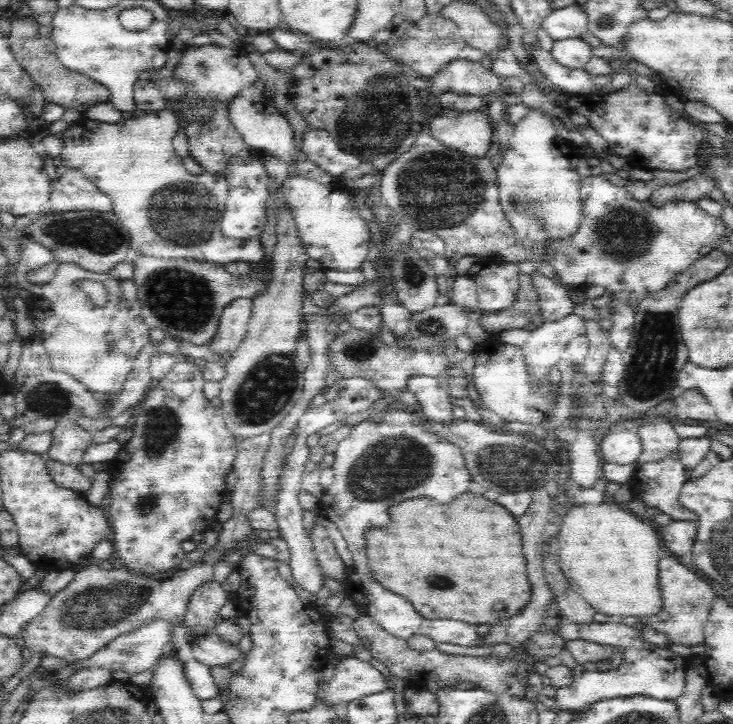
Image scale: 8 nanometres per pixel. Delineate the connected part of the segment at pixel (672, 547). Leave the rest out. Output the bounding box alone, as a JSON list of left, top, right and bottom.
[660,520,698,558]

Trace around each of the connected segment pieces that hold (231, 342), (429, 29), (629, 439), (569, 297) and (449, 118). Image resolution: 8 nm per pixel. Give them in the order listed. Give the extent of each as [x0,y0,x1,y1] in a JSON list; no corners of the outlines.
[[210,298,254,354],[384,14,468,84],[600,428,642,466],[530,270,578,324],[430,110,494,158]]

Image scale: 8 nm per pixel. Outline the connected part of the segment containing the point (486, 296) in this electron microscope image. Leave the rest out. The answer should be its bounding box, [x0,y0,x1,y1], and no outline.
[472,262,520,312]

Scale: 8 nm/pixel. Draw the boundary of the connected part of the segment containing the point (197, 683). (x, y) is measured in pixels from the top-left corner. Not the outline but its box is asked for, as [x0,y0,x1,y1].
[180,644,220,700]

